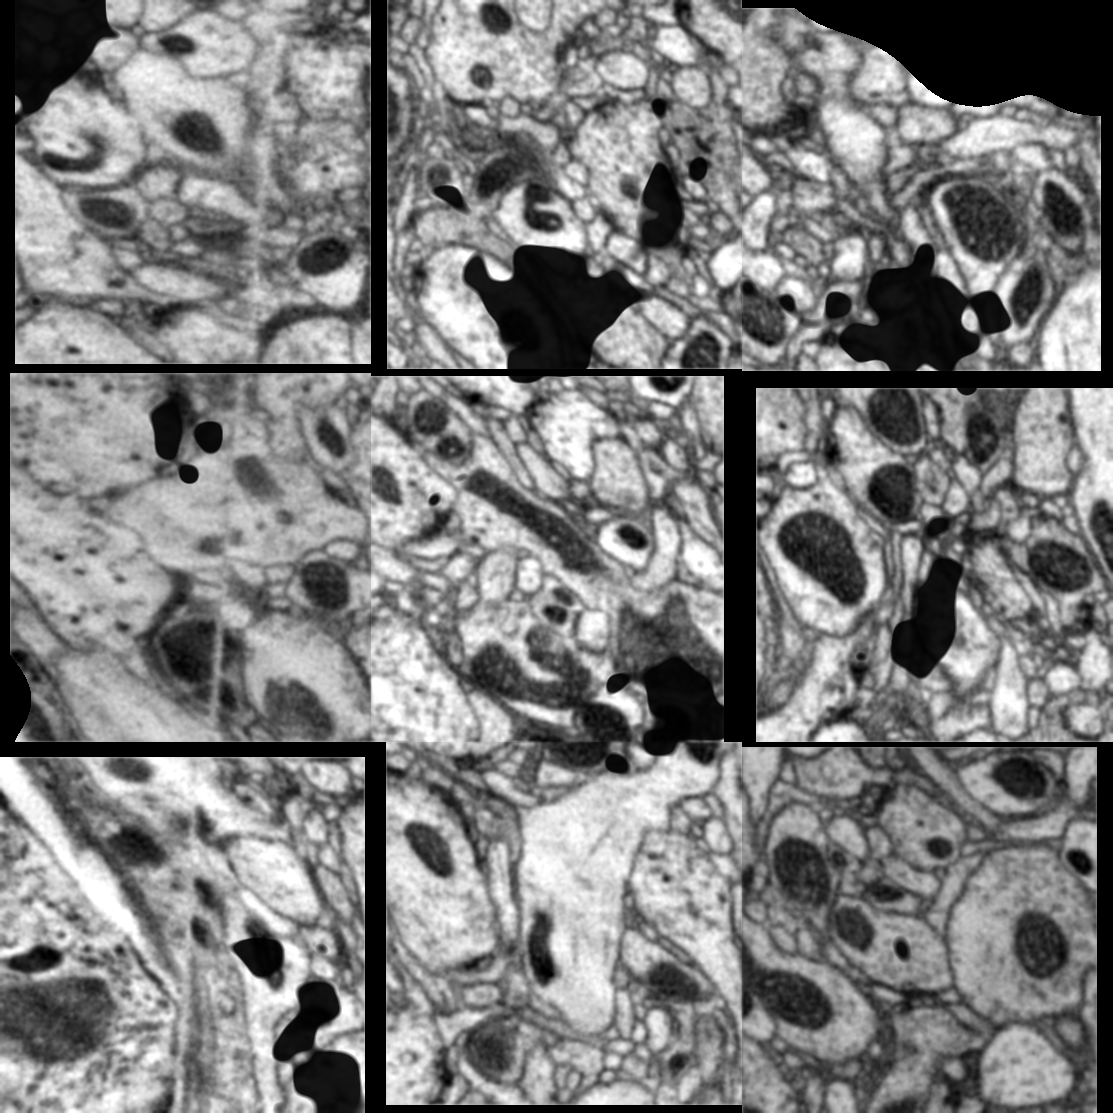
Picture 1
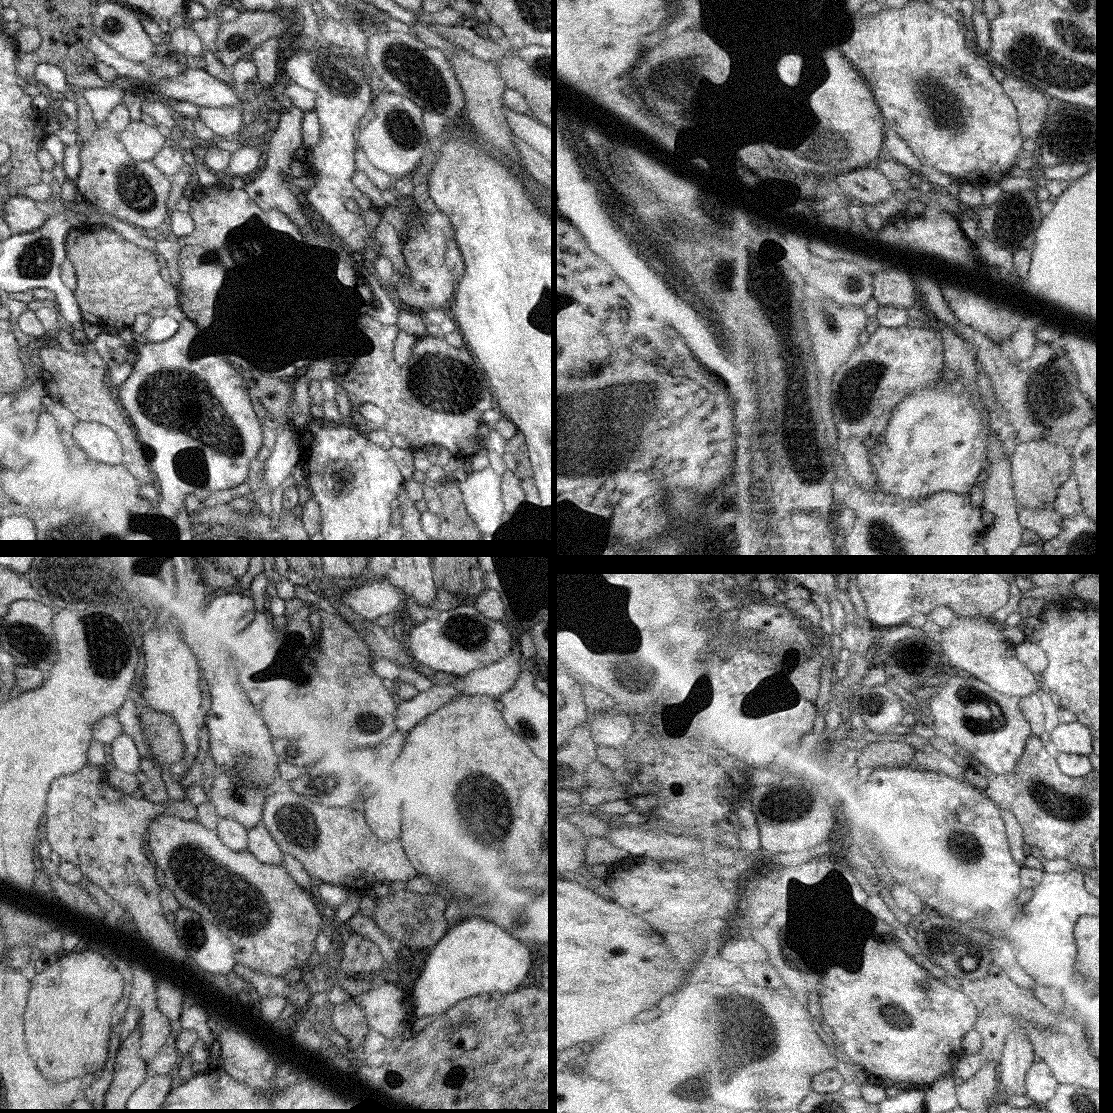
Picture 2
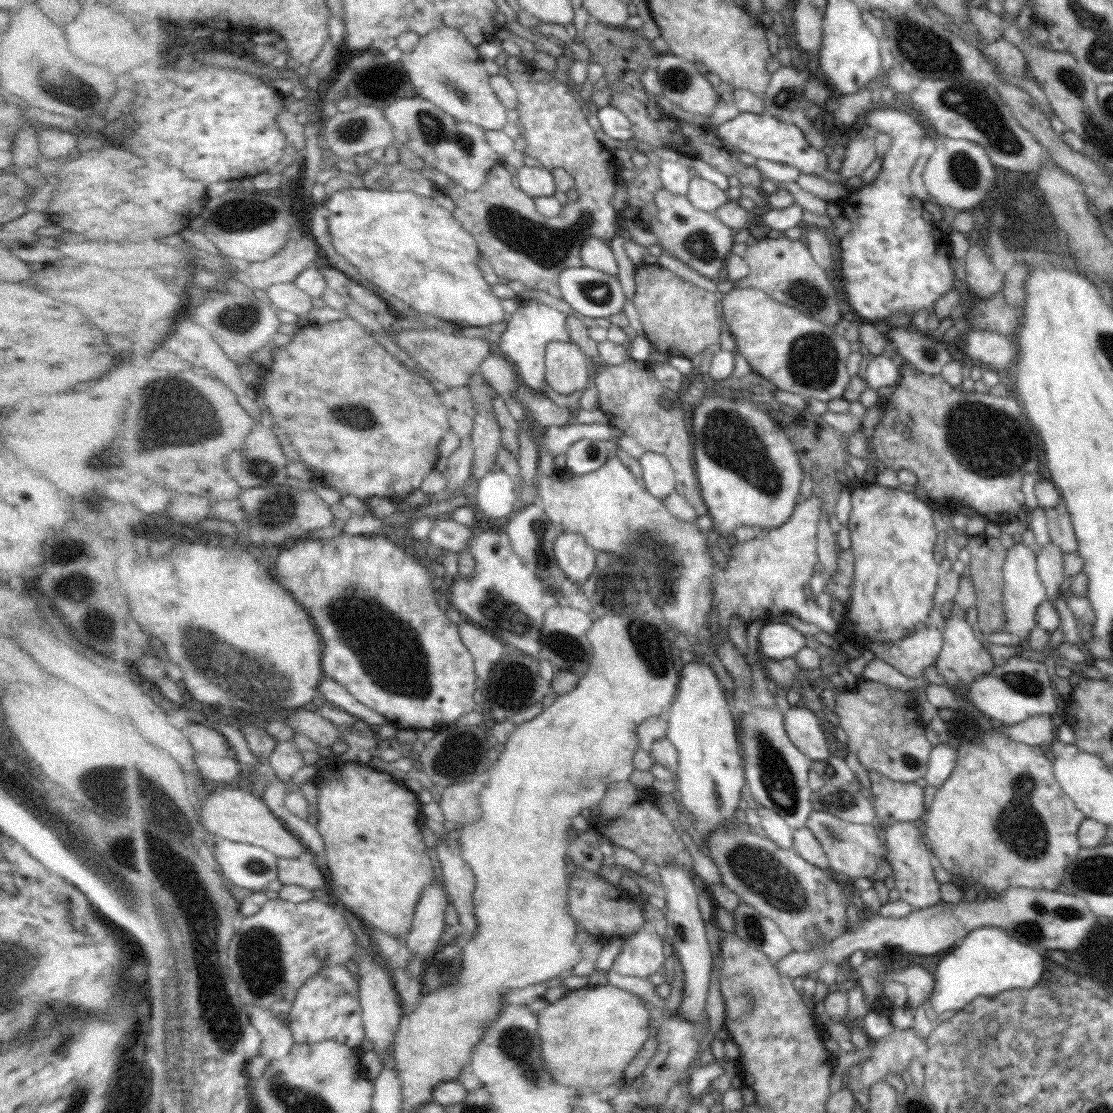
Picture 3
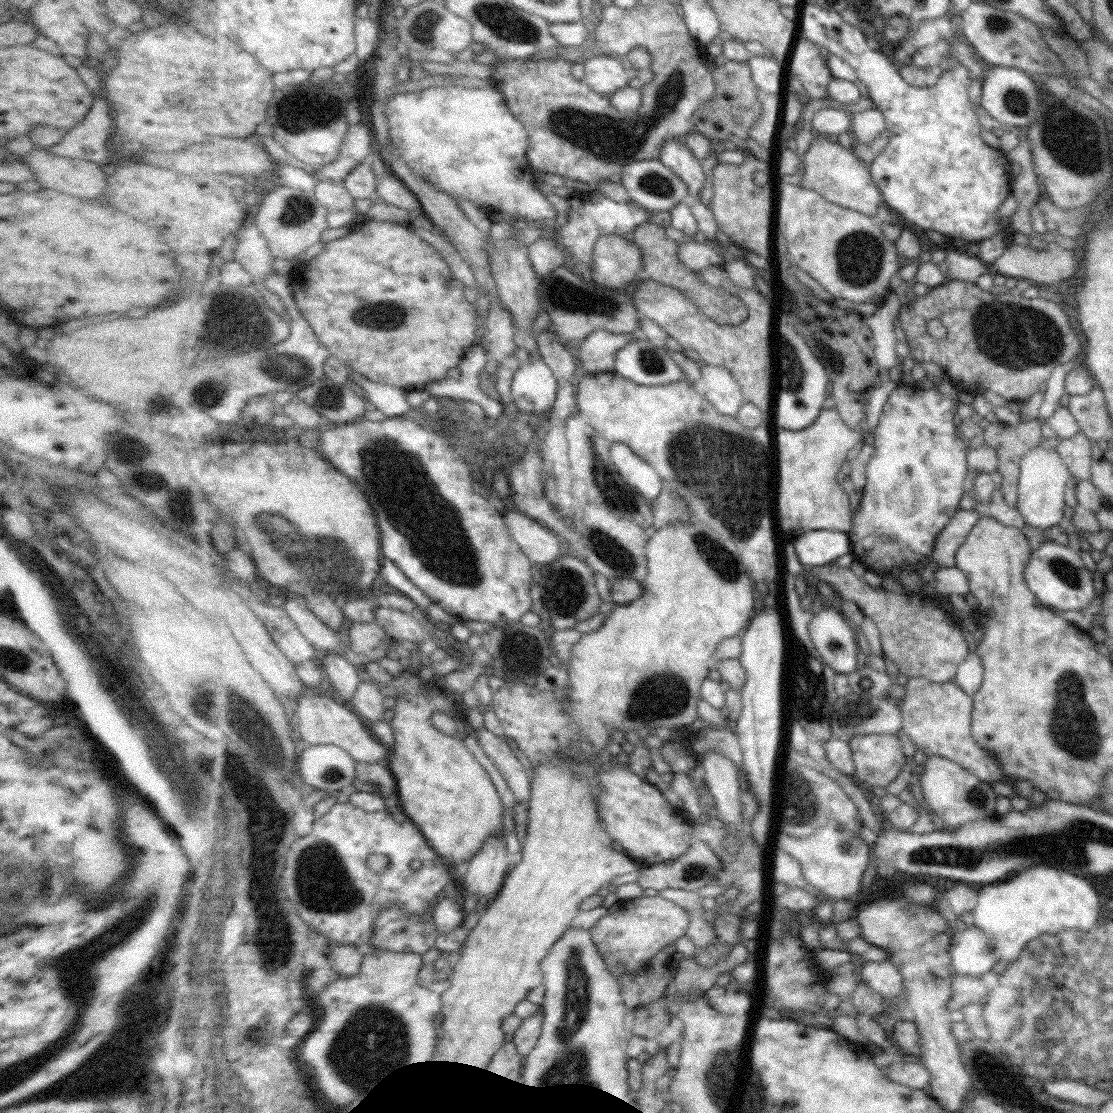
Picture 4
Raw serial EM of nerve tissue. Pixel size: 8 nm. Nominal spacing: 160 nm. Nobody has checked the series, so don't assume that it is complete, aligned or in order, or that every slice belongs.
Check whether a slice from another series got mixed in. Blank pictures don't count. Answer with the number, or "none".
none

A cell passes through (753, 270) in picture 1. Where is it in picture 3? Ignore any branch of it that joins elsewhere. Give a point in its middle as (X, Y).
(707, 196)

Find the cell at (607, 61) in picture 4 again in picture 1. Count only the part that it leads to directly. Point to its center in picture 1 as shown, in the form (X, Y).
(626, 250)

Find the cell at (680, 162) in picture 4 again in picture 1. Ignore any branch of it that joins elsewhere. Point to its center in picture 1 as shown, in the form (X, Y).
(665, 315)

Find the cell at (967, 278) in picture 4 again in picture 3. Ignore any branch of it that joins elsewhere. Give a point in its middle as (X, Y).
(930, 355)

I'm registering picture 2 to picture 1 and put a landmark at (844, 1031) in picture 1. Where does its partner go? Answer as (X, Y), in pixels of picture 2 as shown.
(298, 943)

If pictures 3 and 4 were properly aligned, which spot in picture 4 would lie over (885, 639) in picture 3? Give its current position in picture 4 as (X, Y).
(916, 529)

